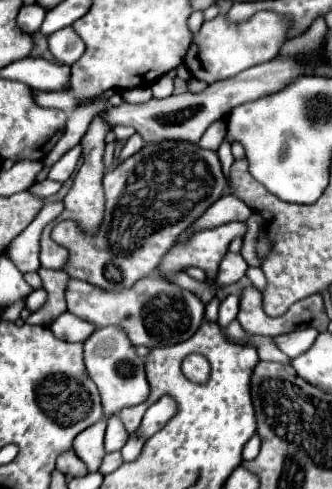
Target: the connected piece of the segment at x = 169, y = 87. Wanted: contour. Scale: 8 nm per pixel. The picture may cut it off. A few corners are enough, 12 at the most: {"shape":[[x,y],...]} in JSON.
{"shape":[[170,75],[152,85],[154,97],[168,97],[174,91]]}

